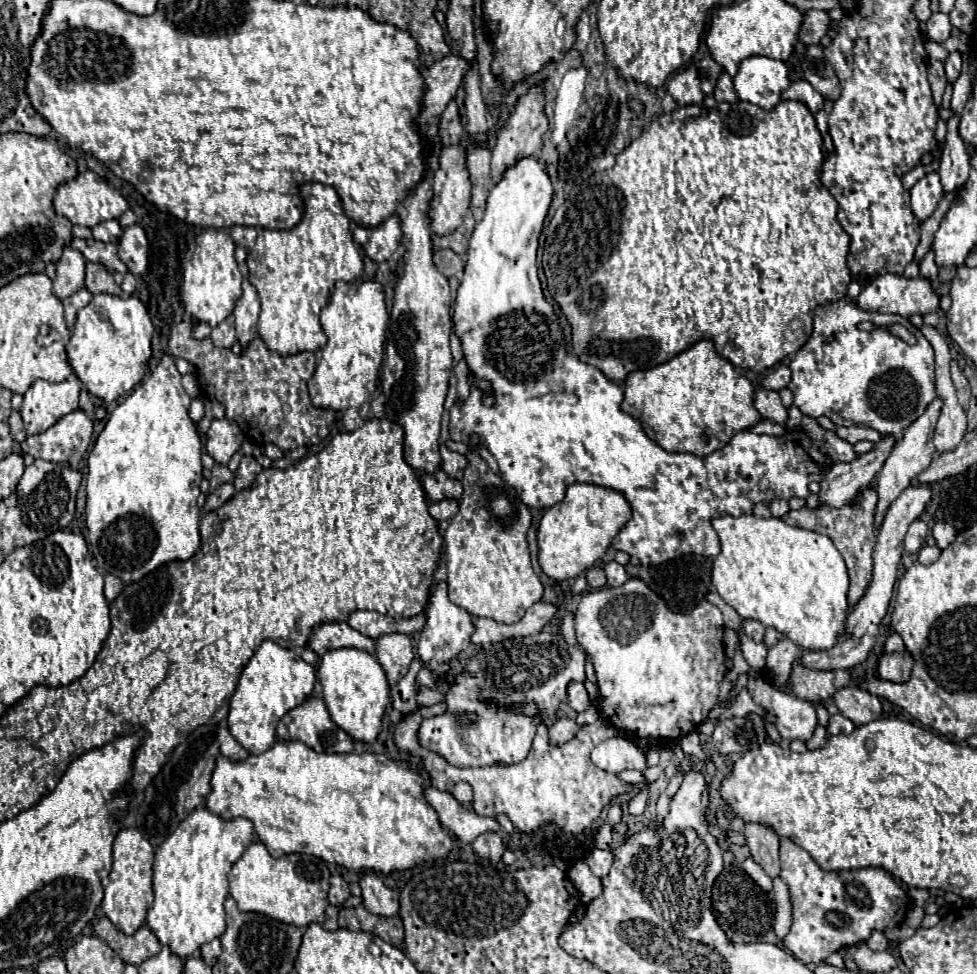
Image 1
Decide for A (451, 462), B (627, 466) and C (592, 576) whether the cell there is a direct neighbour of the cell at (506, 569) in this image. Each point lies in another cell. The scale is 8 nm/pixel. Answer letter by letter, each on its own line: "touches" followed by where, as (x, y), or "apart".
A: touches (465, 467)
B: touches (514, 491)
C: apart

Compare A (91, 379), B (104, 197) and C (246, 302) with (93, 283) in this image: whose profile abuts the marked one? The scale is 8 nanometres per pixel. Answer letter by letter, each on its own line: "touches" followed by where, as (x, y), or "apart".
A: touches (107, 293)
B: apart
C: apart

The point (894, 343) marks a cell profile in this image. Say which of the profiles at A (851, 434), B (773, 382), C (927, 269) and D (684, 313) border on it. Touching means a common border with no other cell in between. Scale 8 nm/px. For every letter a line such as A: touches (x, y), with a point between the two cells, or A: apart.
A: touches (864, 425)
B: touches (791, 373)
C: apart
D: touches (812, 322)

